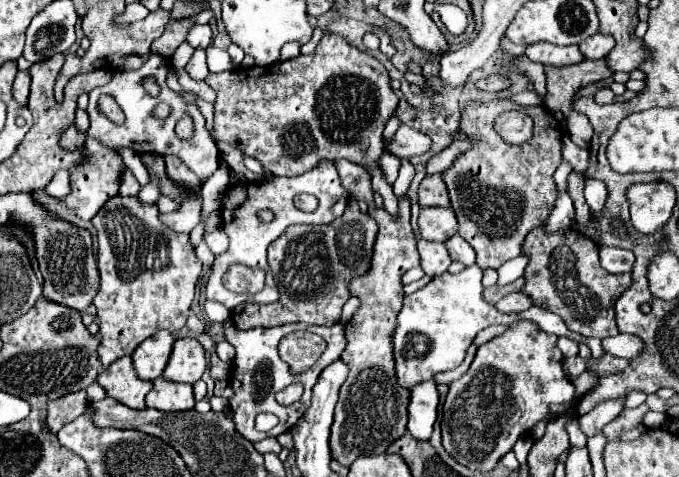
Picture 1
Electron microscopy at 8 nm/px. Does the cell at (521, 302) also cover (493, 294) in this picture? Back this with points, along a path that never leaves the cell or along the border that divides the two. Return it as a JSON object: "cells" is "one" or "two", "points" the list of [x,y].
{"cells":"two","points":[[495,306],[503,297],[506,297],[507,295],[510,295],[511,293],[520,290]]}

